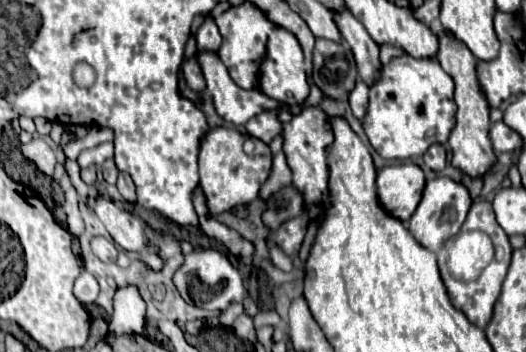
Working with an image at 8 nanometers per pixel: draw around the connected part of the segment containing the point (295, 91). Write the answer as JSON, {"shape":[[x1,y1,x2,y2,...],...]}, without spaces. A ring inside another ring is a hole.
{"shape":[[275,27,267,41,267,53,261,63,261,75,259,75,259,89,269,95,275,101,283,101,283,105,303,105,309,97,309,83,303,63,303,51,293,33,287,29]]}

